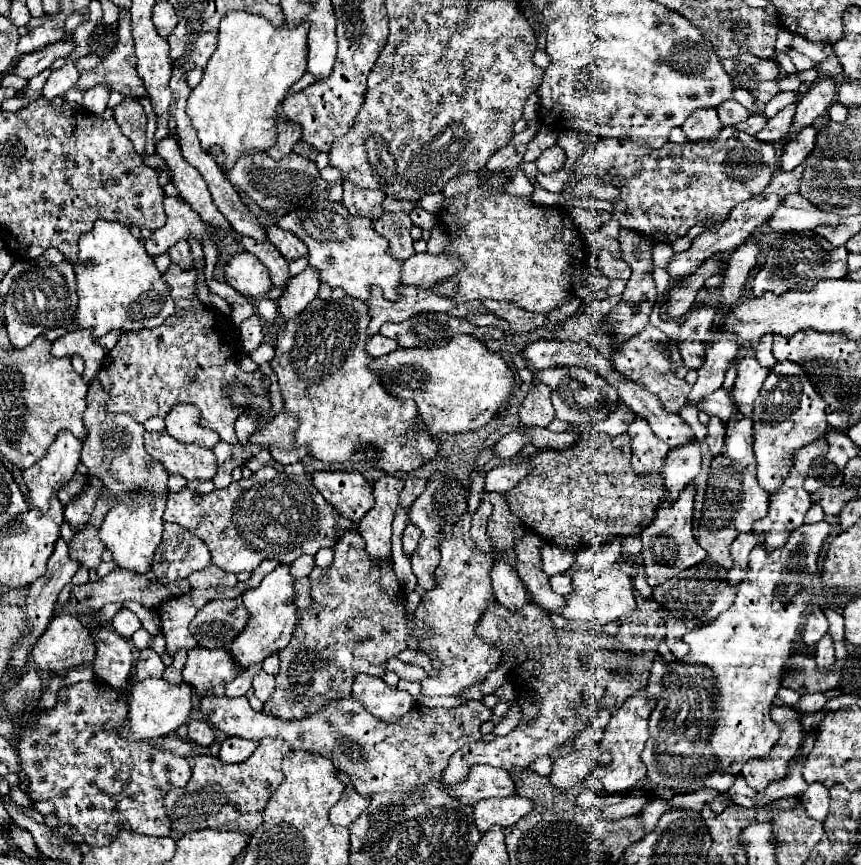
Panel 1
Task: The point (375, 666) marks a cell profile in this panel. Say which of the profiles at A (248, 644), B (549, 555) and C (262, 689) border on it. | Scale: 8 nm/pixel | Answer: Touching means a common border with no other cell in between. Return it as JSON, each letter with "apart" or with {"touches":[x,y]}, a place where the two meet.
{"A":{"touches":[292,632]},"B":"apart","C":{"touches":[273,689]}}

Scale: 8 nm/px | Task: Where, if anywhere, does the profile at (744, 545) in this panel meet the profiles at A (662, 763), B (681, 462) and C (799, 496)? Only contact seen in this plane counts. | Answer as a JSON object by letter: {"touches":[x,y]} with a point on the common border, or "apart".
{"A":{"touches":[750,552]},"B":"apart","C":{"touches":[760,532]}}

